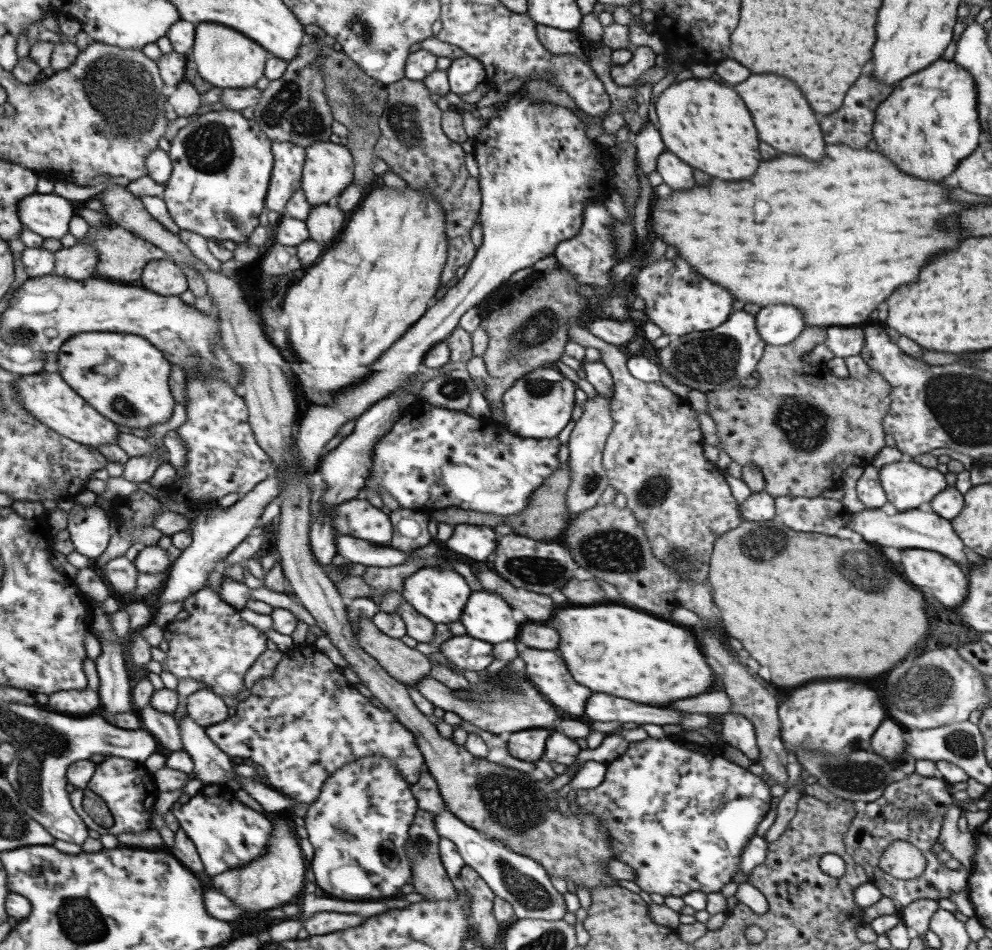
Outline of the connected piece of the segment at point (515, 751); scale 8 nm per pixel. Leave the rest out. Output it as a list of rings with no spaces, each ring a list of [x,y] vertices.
[[[541,728],[509,733],[506,741],[508,754],[517,760],[535,762],[543,758],[544,746],[548,736],[549,730],[541,730]]]

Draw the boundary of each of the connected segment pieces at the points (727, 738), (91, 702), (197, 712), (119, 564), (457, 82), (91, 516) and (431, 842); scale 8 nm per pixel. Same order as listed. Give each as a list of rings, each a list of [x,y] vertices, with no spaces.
[[[723,714],[717,716],[715,722],[721,726],[719,738],[729,746],[740,750],[747,758],[756,761],[758,746],[754,733],[754,726],[743,715]]]
[[[88,686],[81,690],[59,691],[48,695],[44,706],[49,706],[49,711],[71,714],[73,716],[86,716],[100,709],[98,694]]]
[[[199,689],[186,698],[186,715],[199,726],[207,727],[225,720],[228,703],[209,689]]]
[[[123,555],[107,560],[104,565],[105,575],[103,579],[111,590],[111,594],[121,595],[127,601],[133,594],[138,572],[133,566],[132,561],[126,559]]]
[[[468,55],[452,60],[445,74],[449,92],[457,96],[471,92],[478,83],[485,81],[483,66]]]
[[[73,500],[67,513],[65,529],[73,543],[74,551],[89,558],[97,558],[108,545],[110,517],[97,503],[83,506]]]
[[[417,810],[414,814],[411,826],[408,830],[408,839],[403,850],[403,855],[409,861],[411,876],[408,883],[413,886],[414,892],[424,896],[426,900],[435,902],[436,900],[452,900],[458,894],[454,889],[454,883],[445,872],[438,853],[439,835],[435,832],[432,820],[434,815],[426,810]]]

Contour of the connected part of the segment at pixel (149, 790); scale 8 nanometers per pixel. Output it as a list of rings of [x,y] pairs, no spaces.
[[[104,755],[103,761],[93,765],[94,771],[91,778],[87,781],[85,789],[90,790],[99,798],[103,799],[108,811],[112,815],[113,823],[105,828],[97,825],[81,807],[81,798],[83,798],[84,789],[75,789],[69,794],[69,802],[73,810],[79,815],[82,822],[89,830],[95,830],[101,834],[121,834],[121,832],[143,832],[150,824],[150,816],[153,813],[153,804],[157,798],[158,790],[155,782],[151,780],[150,773],[143,764],[134,760],[119,758],[117,756]]]

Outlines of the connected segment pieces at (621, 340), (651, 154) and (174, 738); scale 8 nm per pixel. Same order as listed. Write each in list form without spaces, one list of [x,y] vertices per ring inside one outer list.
[[[596,318],[587,324],[586,328],[593,336],[615,346],[627,344],[640,335],[633,326],[632,320],[616,321]]]
[[[647,120],[643,128],[637,132],[632,143],[636,148],[637,166],[646,178],[656,171],[657,157],[665,150],[661,144],[659,131]]]
[[[146,704],[136,712],[140,720],[141,728],[145,729],[153,738],[171,752],[182,750],[183,745],[178,730],[178,724],[171,714],[165,714],[155,710],[150,704]]]

